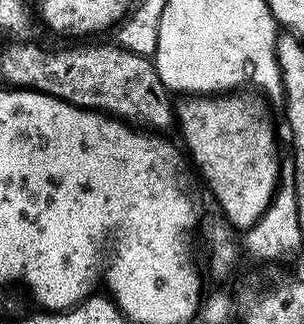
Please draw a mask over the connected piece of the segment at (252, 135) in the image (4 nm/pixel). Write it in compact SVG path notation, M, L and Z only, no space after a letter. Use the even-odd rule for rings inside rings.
M232 91L229 93L224 93L222 95L187 95L182 98L183 102L178 102L175 105L175 120L177 122L177 130L183 136L182 144L185 146L187 144L187 149L191 152L191 157L195 160L195 165L199 168L199 173L201 176L207 180L207 185L211 188L211 193L215 196L215 201L219 204L219 209L224 218L236 230L246 231L251 228L252 225L255 225L258 220L265 215L265 211L271 205L271 200L274 199L275 190L279 186L279 165L281 162L281 155L279 155L279 145L275 142L275 125L271 122L271 117L254 101L251 97L246 97L246 92L243 91Z

